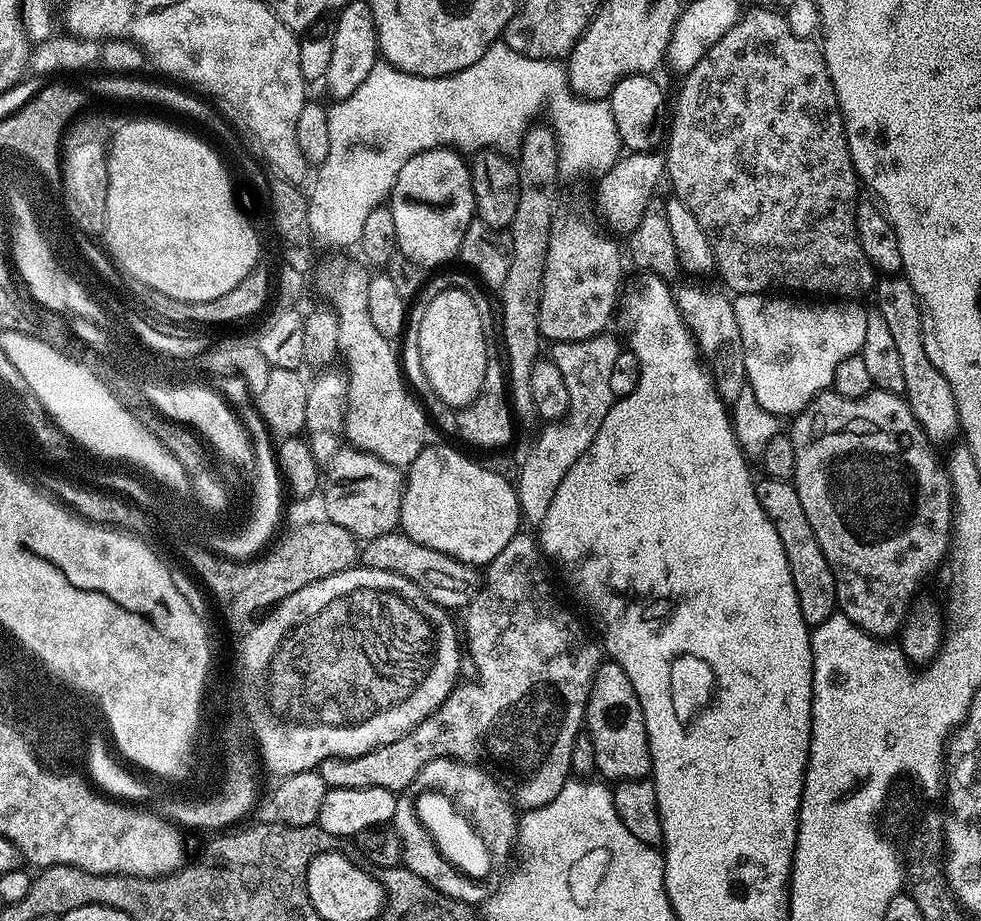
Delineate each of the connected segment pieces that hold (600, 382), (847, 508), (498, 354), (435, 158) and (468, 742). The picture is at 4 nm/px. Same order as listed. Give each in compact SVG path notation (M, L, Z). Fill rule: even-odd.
M608 335L551 345L550 359L558 366L558 370L562 370L566 390L570 390L570 406L561 420L543 425L544 433L537 438L532 456L526 457L520 464L520 478L515 490L525 525L540 525L546 510L550 510L550 502L554 502L558 482L562 482L562 478L566 478L566 470L570 470L570 466L574 466L574 462L578 462L582 454L586 454L586 450L594 442L594 434L598 434L598 426L602 426L602 418L610 414L614 403L610 390L610 373L614 367L614 358L618 358L622 351L622 344Z
M834 390L820 392L815 398L791 417L792 446L794 448L794 474L791 483L796 485L798 502L802 502L802 510L806 510L806 519L810 521L810 530L814 530L814 538L818 538L818 546L830 566L836 579L836 606L850 622L854 622L864 632L877 638L892 638L899 633L904 616L912 606L914 597L921 591L920 583L924 576L934 571L940 564L940 559L947 557L952 542L952 484L948 473L936 461L933 441L918 426L918 418L910 410L908 401L903 395L895 392L873 390L866 393L862 399L839 396Z
M469 279L469 284L463 285L464 292L470 294L474 306L478 306L478 314L482 317L482 334L486 334L486 340L494 343L486 343L486 358L492 356L492 372L486 372L486 378L482 382L482 390L474 402L470 402L465 408L456 413L458 422L459 439L473 444L476 448L492 448L488 450L504 450L512 440L512 424L514 425L514 413L510 403L510 389L506 383L506 361L502 355L502 344L500 330L498 327L498 316L494 311L494 304L488 301L489 293L479 280ZM488 295L488 296L487 296Z
M435 148L414 154L414 158L398 170L390 207L398 234L399 255L410 258L410 262L418 262L425 270L432 270L447 260L455 261L460 255L462 238L476 216L469 161L454 148Z
M527 531L517 532L510 542L506 542L498 558L486 565L476 596L463 613L462 632L466 637L467 655L468 652L472 655L472 664L476 667L476 684L457 683L434 714L386 746L361 756L335 756L323 760L318 771L328 789L385 788L400 794L411 789L422 766L430 762L454 759L479 765L487 752L496 763L495 775L517 809L546 806L546 802L564 789L572 772L570 754L574 754L574 738L578 738L585 727L584 711L588 709L594 674L602 663L602 648L584 633L579 618L570 609L563 608L559 598L552 593L552 584L544 569L546 560L537 537Z

